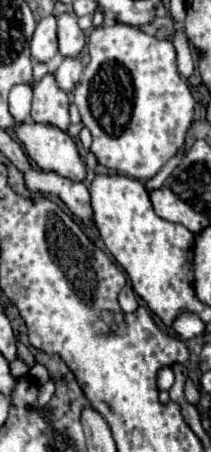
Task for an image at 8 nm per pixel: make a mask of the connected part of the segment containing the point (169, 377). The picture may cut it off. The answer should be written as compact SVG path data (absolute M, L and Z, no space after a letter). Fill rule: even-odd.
M171 367L161 369L161 371L159 371L159 377L157 377L157 385L159 385L159 389L169 391L173 383L175 383L175 373L173 373L173 369L171 369Z

